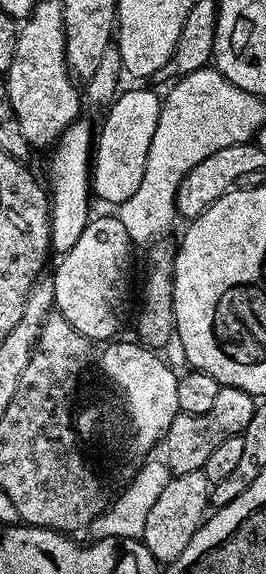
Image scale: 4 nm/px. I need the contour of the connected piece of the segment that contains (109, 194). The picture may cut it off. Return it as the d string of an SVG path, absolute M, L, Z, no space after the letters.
M148 89L123 90L107 108L104 123L98 129L96 142L92 154L91 190L93 196L108 204L117 207L128 201L133 193L139 189L144 177L144 168L147 165L148 149L151 147L152 137L155 136L156 125L159 124L159 109L161 98Z

